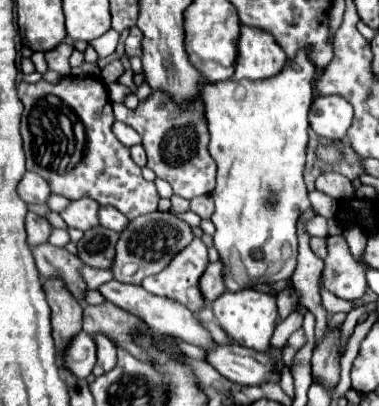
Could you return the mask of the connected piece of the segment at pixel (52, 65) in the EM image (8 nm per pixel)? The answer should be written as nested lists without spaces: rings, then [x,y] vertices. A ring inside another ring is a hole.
[[[61,42],[57,48],[45,52],[45,60],[47,60],[47,66],[49,70],[55,70],[59,74],[65,74],[69,76],[71,74],[71,68],[69,68],[69,56],[73,52],[73,46]]]

